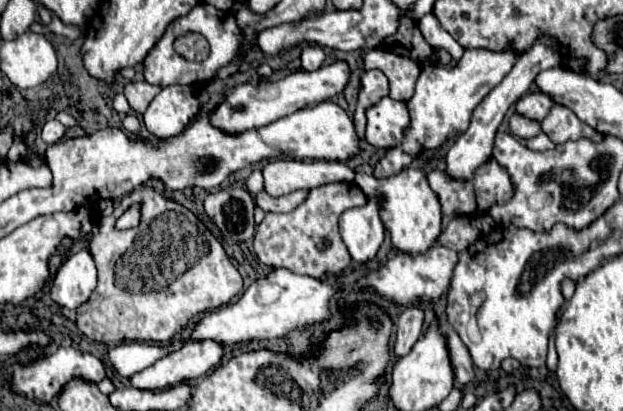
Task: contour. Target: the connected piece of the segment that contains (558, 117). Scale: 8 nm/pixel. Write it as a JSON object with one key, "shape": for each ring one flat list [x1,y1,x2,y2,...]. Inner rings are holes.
{"shape":[[554,104,550,108,548,116,540,122,540,126,542,126,542,132,554,144,564,144,568,140,580,140,580,138,588,138,592,142,604,140,604,134,598,134,596,130,592,130,590,126,580,122,572,110,568,110,566,106,560,106,560,104]]}

